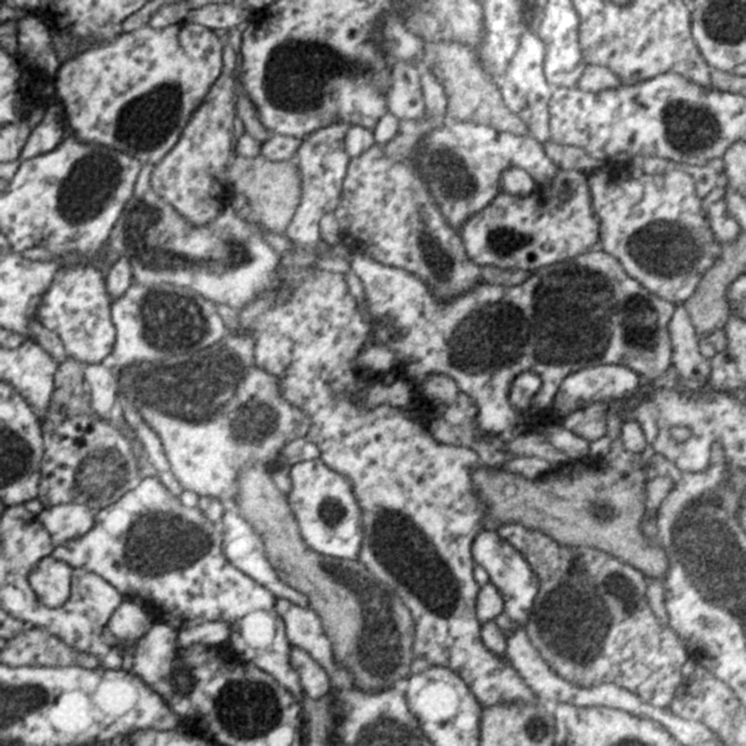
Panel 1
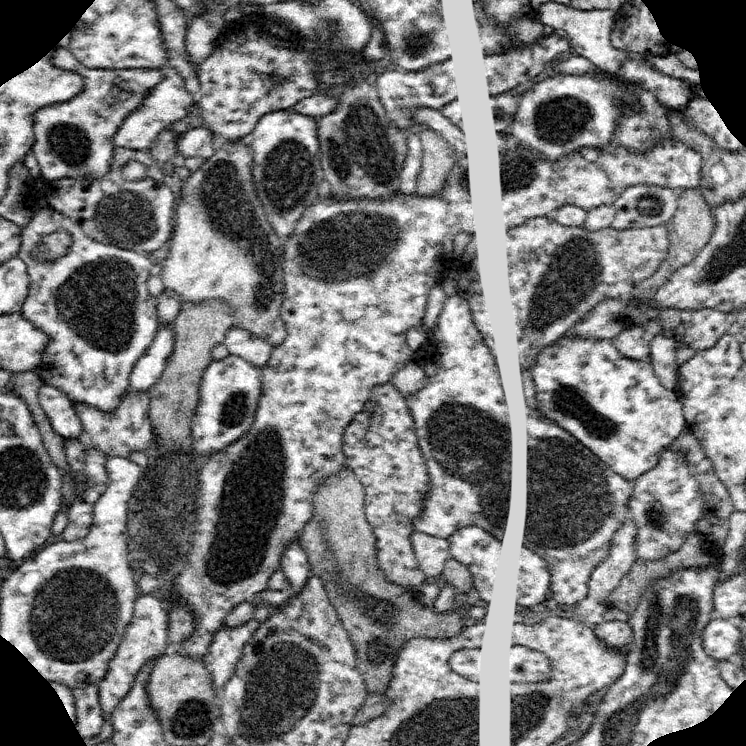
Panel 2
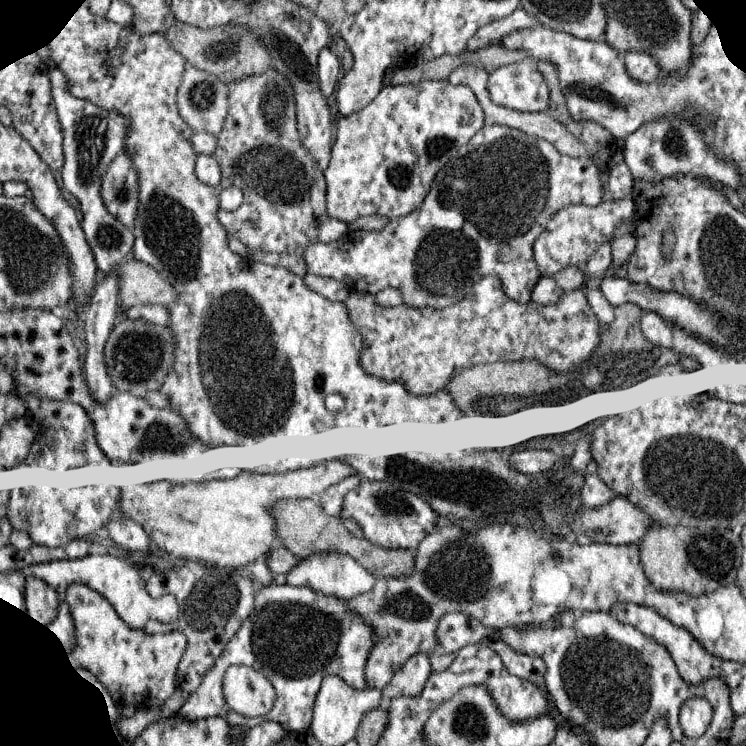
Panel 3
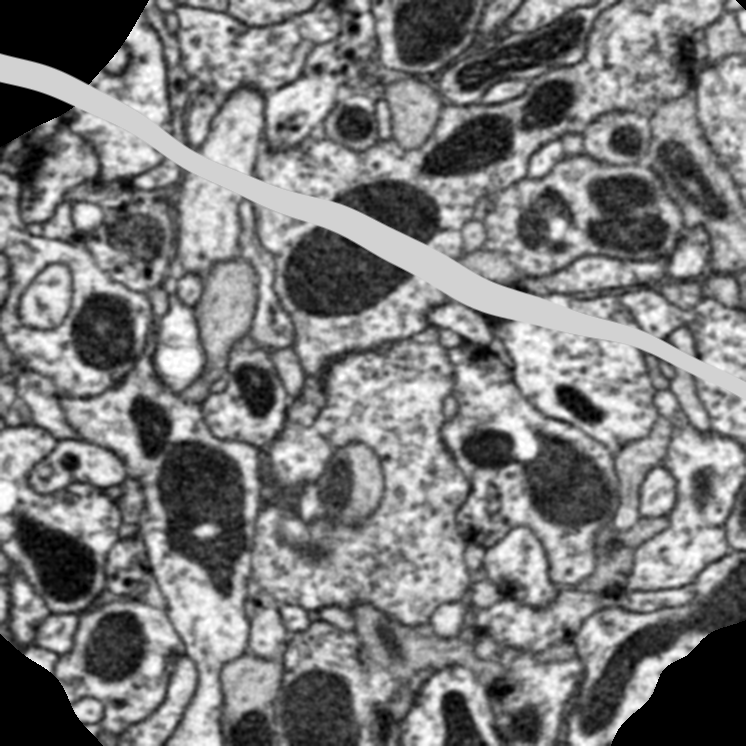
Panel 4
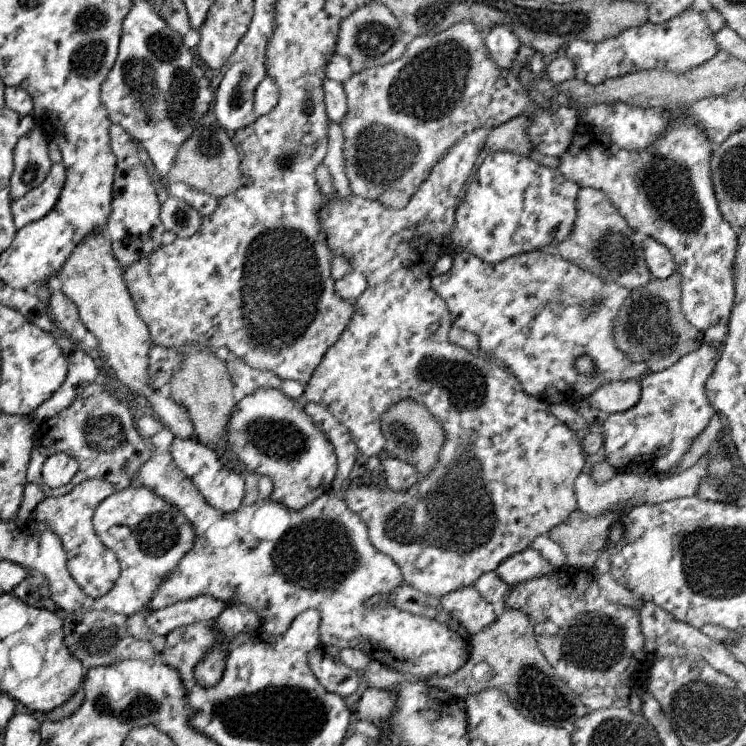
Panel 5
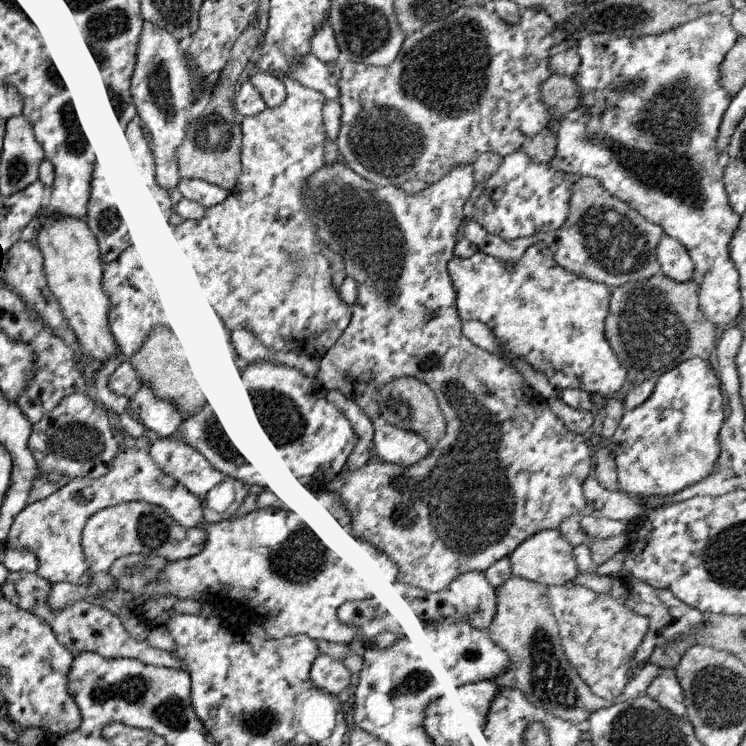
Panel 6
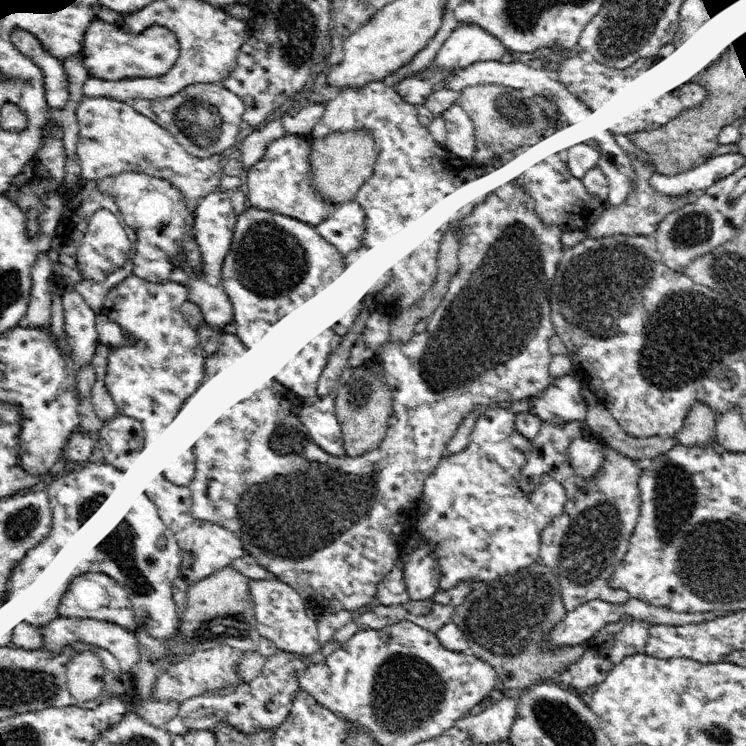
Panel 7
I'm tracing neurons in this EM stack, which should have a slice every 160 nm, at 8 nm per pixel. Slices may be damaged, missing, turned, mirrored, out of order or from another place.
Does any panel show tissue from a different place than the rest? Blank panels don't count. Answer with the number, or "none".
none

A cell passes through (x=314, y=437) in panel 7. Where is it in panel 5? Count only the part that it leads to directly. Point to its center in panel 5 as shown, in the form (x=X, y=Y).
(x=399, y=475)

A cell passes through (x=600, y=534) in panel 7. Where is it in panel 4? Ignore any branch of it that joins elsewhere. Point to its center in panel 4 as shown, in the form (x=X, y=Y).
(x=634, y=461)

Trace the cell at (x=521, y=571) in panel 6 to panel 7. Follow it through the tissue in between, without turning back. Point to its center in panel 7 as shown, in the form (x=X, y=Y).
(x=280, y=613)

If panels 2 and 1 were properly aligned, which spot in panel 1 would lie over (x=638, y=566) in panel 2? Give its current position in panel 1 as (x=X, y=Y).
(x=681, y=293)

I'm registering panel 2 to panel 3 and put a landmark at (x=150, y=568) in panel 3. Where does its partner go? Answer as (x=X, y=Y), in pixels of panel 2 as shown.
(x=174, y=153)

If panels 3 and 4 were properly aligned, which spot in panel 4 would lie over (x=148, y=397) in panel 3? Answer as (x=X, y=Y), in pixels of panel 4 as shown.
(x=314, y=146)

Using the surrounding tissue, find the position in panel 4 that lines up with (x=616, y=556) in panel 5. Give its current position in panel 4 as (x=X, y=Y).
(x=404, y=696)

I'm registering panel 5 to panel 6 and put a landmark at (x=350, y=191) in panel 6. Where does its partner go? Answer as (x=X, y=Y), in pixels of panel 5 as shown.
(x=337, y=199)

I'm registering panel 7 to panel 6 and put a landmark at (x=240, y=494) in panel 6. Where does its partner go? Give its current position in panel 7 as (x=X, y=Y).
(x=211, y=289)

